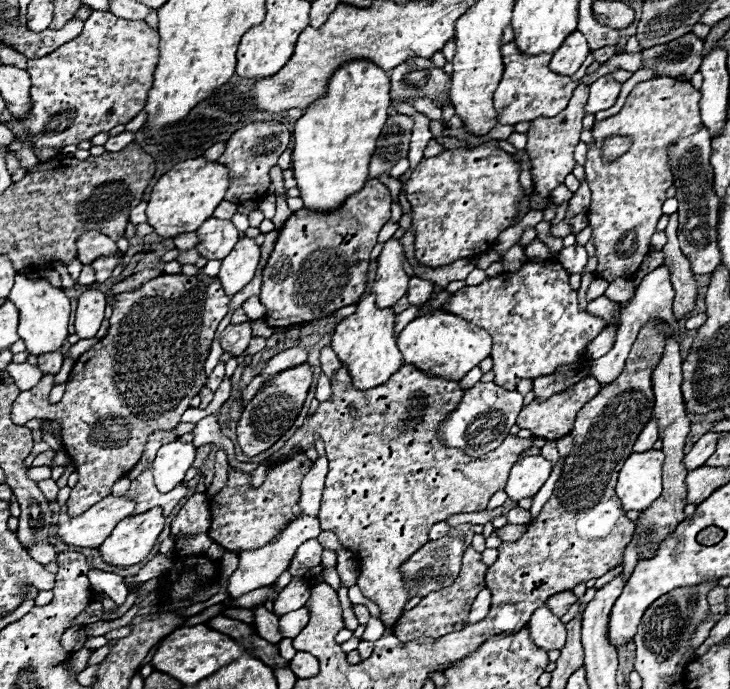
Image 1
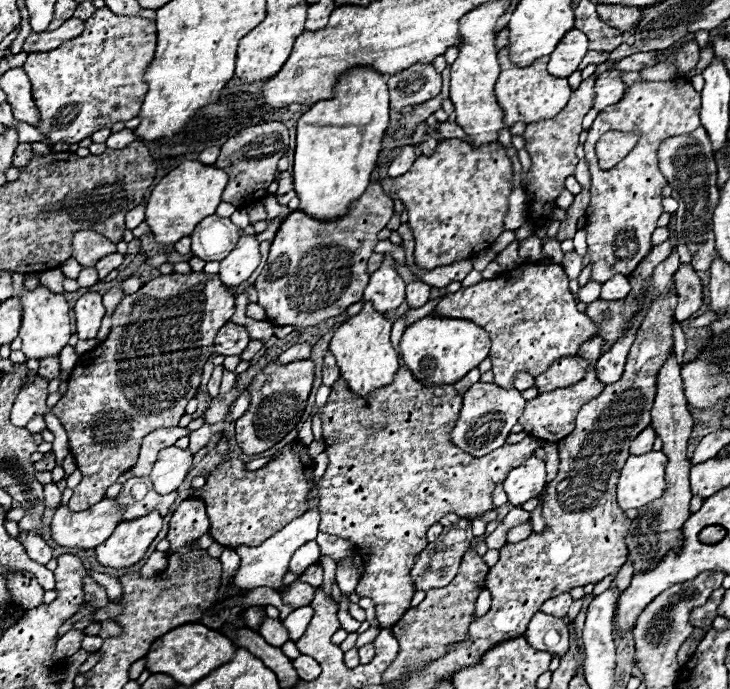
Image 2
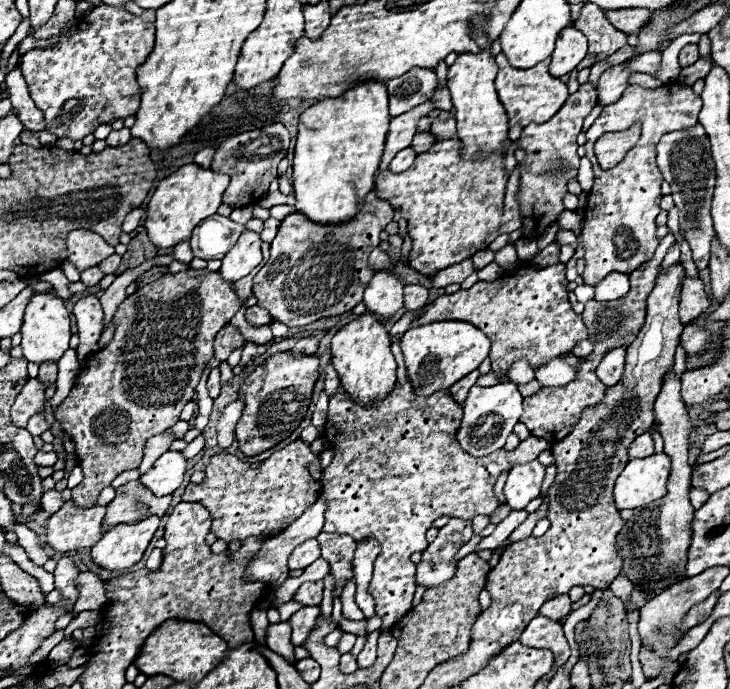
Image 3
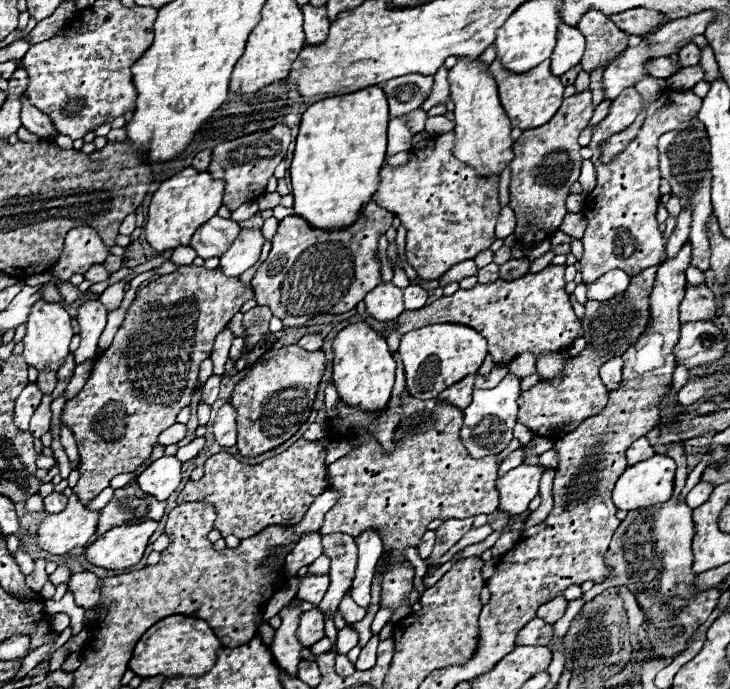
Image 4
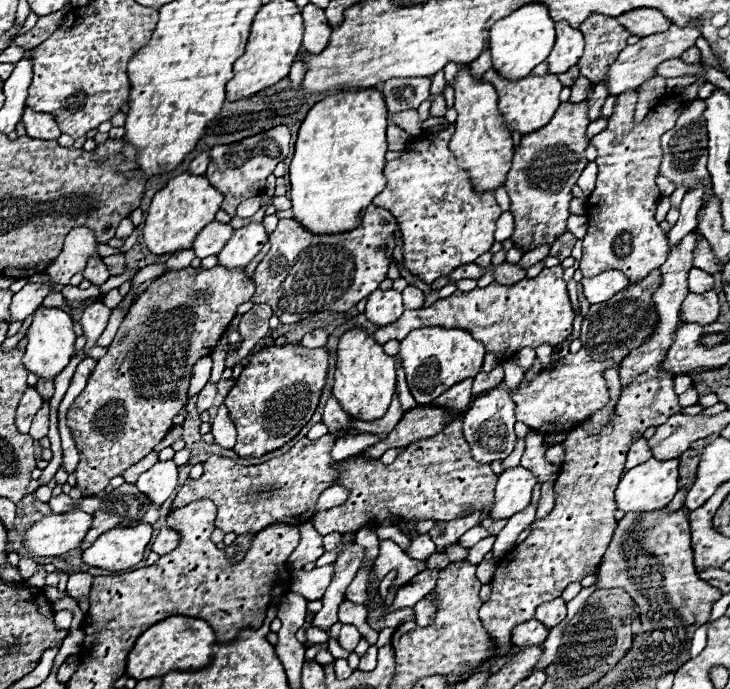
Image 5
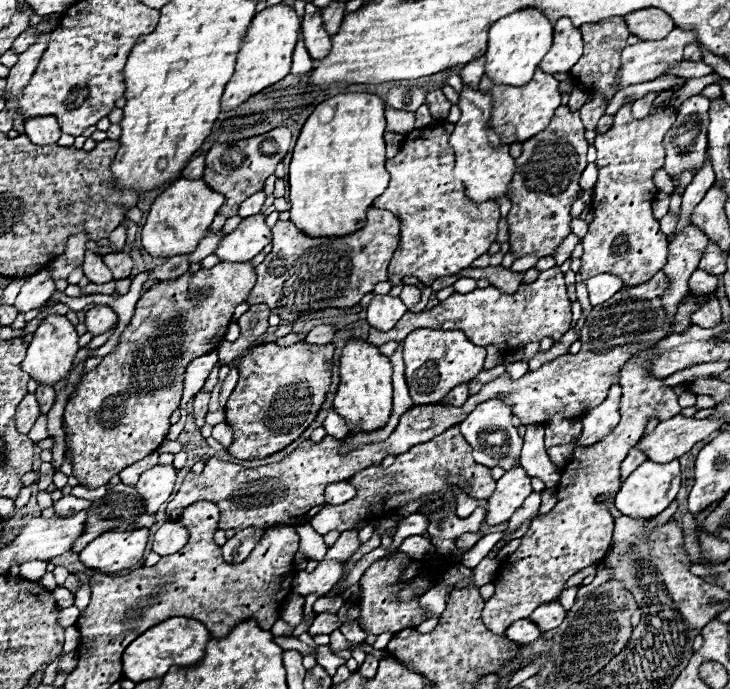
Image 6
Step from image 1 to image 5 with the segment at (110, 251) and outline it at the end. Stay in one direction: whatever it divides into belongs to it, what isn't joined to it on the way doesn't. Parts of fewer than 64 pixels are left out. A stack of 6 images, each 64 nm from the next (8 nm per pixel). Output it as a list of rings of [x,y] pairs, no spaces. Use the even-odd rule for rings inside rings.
[[[78,226],[78,228],[72,228],[66,236],[66,242],[64,242],[64,248],[60,252],[60,256],[48,266],[46,274],[66,286],[70,282],[70,278],[78,272],[84,272],[86,264],[88,264],[88,258],[92,256],[98,256],[98,240],[94,236],[94,232],[86,226]]]

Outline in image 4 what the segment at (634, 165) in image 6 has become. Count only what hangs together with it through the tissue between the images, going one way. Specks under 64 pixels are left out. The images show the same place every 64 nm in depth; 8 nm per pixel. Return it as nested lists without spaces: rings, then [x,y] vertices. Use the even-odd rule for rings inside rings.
[[[628,88],[610,104],[608,116],[594,128],[592,140],[588,148],[594,152],[592,162],[596,166],[596,188],[588,194],[584,204],[584,218],[588,220],[582,244],[584,256],[580,258],[582,264],[582,278],[584,284],[590,284],[604,276],[610,270],[624,270],[628,276],[638,274],[648,266],[656,266],[664,262],[664,238],[656,224],[656,208],[660,204],[660,170],[658,170],[658,138],[664,132],[676,130],[682,124],[690,122],[702,106],[702,98],[696,96],[692,90],[664,90],[656,100],[644,106],[642,96],[636,88]],[[646,110],[644,126],[640,128],[636,140],[632,140],[626,150],[616,156],[614,162],[602,164],[600,162],[600,140],[626,130],[636,116]]]

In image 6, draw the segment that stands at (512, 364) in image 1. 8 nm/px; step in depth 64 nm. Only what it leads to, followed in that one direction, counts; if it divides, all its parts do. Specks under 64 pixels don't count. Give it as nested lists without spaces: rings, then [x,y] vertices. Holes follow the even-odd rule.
[[[558,266],[548,268],[540,272],[536,282],[520,284],[514,294],[504,294],[494,286],[476,288],[468,294],[454,292],[450,298],[442,300],[430,310],[406,312],[388,332],[370,328],[368,342],[374,346],[382,346],[390,340],[402,342],[416,328],[460,328],[478,346],[496,346],[500,352],[508,352],[530,342],[540,342],[542,338],[552,338],[556,342],[572,328],[572,310],[566,294],[564,274]]]

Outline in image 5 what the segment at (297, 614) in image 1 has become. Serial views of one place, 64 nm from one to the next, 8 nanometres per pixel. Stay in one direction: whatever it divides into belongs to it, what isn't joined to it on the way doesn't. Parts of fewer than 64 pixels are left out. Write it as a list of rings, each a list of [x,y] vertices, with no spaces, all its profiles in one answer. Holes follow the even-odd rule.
[[[306,622],[306,638],[310,644],[320,644],[320,642],[328,640],[328,634],[324,630],[316,628],[312,622]]]

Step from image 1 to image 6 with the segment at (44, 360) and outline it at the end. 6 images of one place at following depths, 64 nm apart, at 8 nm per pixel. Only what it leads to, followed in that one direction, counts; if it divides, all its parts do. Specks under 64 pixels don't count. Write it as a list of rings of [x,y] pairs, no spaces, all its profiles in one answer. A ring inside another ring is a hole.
[[[38,384],[36,398],[38,398],[38,402],[40,402],[40,412],[42,412],[42,414],[46,414],[46,412],[52,408],[52,404],[54,404],[54,396],[56,396],[56,392],[54,392],[52,386]]]

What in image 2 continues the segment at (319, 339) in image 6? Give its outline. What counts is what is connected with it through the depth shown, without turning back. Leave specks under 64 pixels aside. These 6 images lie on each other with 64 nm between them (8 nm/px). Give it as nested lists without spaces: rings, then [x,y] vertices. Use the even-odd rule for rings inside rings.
[[[300,342],[300,344],[294,344],[292,348],[284,350],[280,356],[278,356],[278,364],[284,366],[284,364],[290,364],[290,362],[296,362],[296,360],[306,360],[310,356],[310,350],[312,350],[312,344],[308,342]]]

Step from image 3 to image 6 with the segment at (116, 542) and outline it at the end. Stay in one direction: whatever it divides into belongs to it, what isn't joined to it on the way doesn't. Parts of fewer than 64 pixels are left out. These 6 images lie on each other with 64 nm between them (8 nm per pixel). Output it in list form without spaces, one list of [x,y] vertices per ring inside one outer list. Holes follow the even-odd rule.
[[[148,528],[128,530],[128,532],[106,532],[92,540],[78,556],[88,568],[102,572],[118,572],[134,566],[144,556],[148,542]]]

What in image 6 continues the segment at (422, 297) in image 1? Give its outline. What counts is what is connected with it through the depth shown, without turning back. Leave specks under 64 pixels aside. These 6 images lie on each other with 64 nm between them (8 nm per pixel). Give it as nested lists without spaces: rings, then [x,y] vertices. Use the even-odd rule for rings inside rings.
[[[404,286],[400,298],[406,304],[406,308],[412,308],[414,304],[420,302],[420,290],[418,290],[418,286]]]

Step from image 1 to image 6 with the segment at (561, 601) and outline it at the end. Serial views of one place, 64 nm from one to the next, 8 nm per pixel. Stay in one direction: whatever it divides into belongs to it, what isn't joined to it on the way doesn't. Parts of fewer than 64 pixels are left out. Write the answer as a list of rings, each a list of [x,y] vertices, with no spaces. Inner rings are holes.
[[[552,600],[544,606],[538,606],[530,618],[532,622],[536,622],[536,626],[540,626],[546,632],[546,630],[560,626],[560,622],[566,618],[566,610],[558,600]]]

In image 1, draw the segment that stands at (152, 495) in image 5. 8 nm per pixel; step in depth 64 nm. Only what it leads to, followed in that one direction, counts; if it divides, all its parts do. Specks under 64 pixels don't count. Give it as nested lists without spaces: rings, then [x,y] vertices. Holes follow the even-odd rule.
[[[168,442],[154,458],[154,480],[158,490],[168,492],[184,480],[186,470],[196,458],[196,448],[192,442]]]

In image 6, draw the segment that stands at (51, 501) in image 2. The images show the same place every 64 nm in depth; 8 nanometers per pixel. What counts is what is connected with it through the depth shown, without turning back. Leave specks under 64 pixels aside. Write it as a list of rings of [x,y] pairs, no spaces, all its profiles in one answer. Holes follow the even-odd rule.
[[[68,494],[68,496],[62,496],[60,500],[56,500],[52,506],[54,506],[56,514],[68,516],[68,514],[76,514],[76,510],[88,510],[88,508],[92,508],[92,502],[84,500],[84,498],[74,498],[74,496]]]

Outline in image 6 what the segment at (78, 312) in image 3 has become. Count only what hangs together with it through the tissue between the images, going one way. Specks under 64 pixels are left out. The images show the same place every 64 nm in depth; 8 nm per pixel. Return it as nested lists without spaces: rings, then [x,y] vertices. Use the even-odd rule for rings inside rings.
[[[98,304],[86,312],[84,324],[92,336],[98,336],[98,334],[104,334],[106,330],[110,330],[114,326],[114,322],[116,322],[116,314],[112,312],[112,308],[106,304]]]

